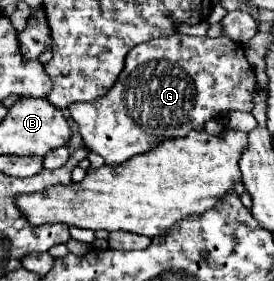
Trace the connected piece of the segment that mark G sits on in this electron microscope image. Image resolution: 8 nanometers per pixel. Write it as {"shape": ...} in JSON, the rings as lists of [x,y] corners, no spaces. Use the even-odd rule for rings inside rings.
{"shape":[[[169,35],[135,45],[125,57],[125,69],[121,71],[117,83],[109,89],[109,93],[95,101],[75,103],[69,107],[69,113],[79,123],[79,133],[85,141],[85,147],[101,155],[105,159],[105,165],[117,167],[133,155],[149,151],[159,141],[165,141],[165,133],[167,139],[185,137],[193,129],[203,129],[205,121],[211,117],[219,117],[229,111],[251,111],[255,107],[255,87],[257,79],[251,63],[245,57],[245,49],[231,37],[221,35],[217,39],[211,39]]]}

